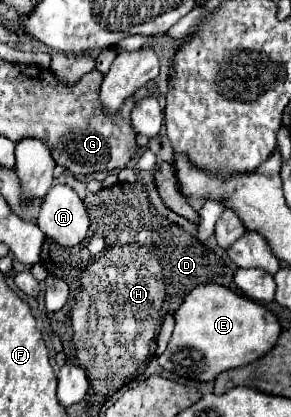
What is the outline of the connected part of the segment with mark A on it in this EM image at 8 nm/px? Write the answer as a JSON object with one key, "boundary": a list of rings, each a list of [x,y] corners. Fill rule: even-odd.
{"boundary":[[[56,184],[42,200],[36,224],[60,246],[76,246],[86,238],[90,220],[78,194],[66,184]]]}

